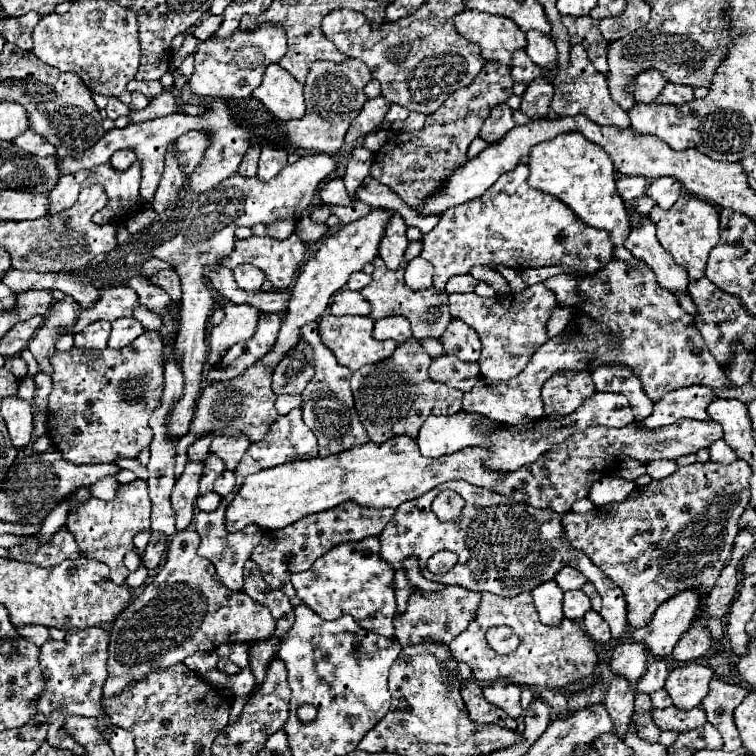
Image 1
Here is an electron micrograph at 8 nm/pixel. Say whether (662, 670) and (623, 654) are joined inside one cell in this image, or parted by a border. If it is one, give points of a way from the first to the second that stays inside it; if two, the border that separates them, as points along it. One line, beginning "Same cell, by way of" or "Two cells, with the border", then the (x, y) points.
Two cells, with the border (634, 687), (635, 684), (637, 684), (637, 682), (644, 676), (644, 673), (647, 669), (647, 664), (650, 662), (650, 659)

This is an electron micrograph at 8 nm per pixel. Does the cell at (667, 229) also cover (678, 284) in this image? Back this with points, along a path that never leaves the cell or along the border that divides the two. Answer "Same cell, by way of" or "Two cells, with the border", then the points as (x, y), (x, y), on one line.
Two cells, with the border (648, 216), (656, 226), (658, 241), (674, 258), (674, 261), (680, 267), (684, 267), (688, 272), (691, 282)

